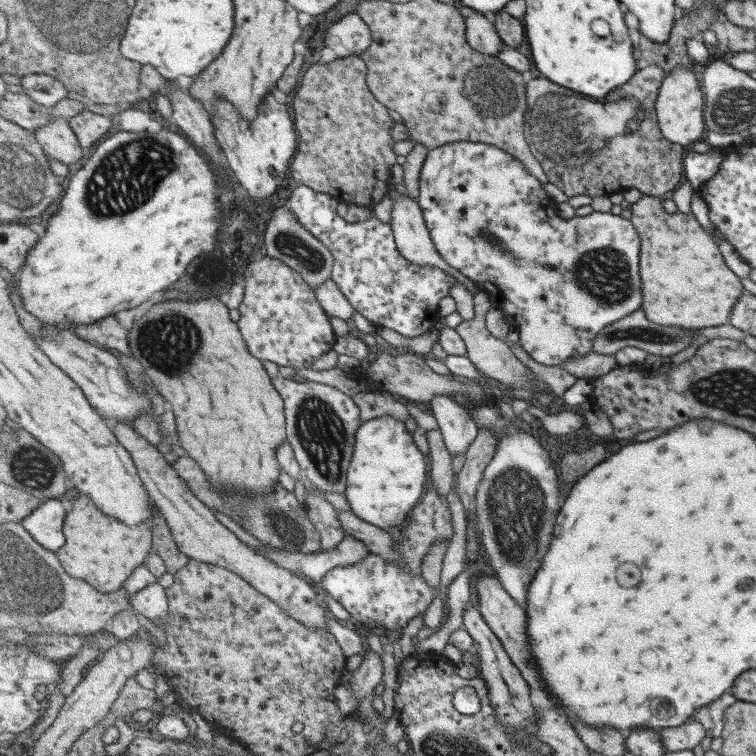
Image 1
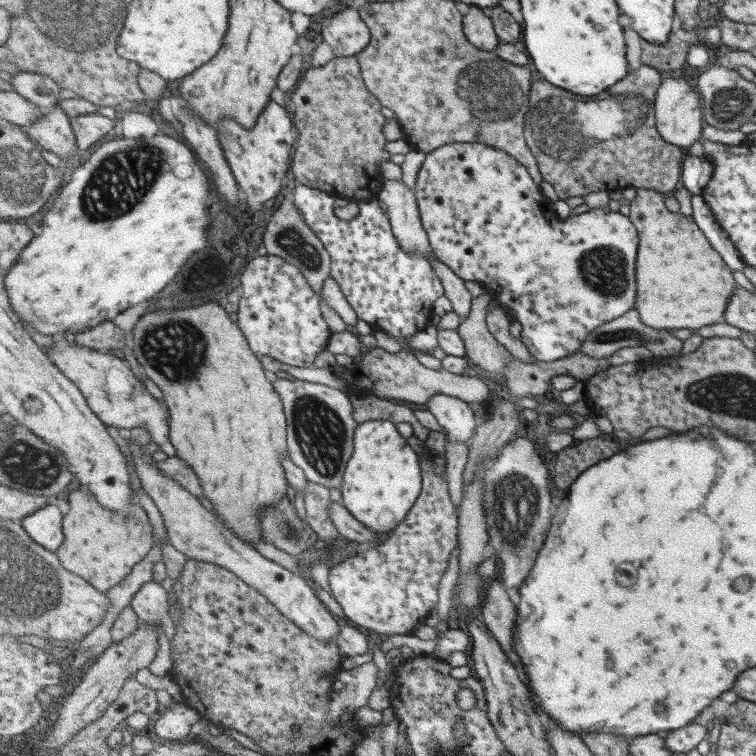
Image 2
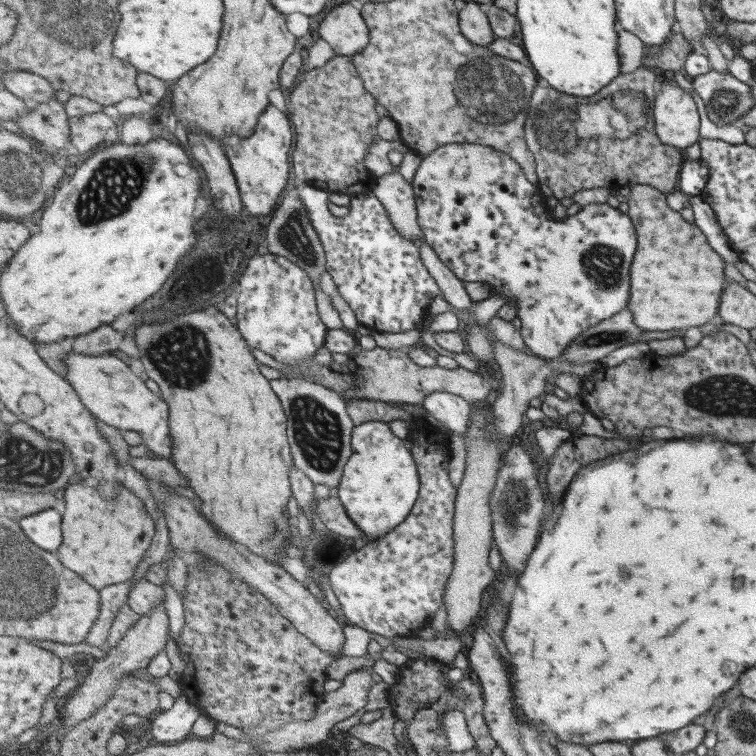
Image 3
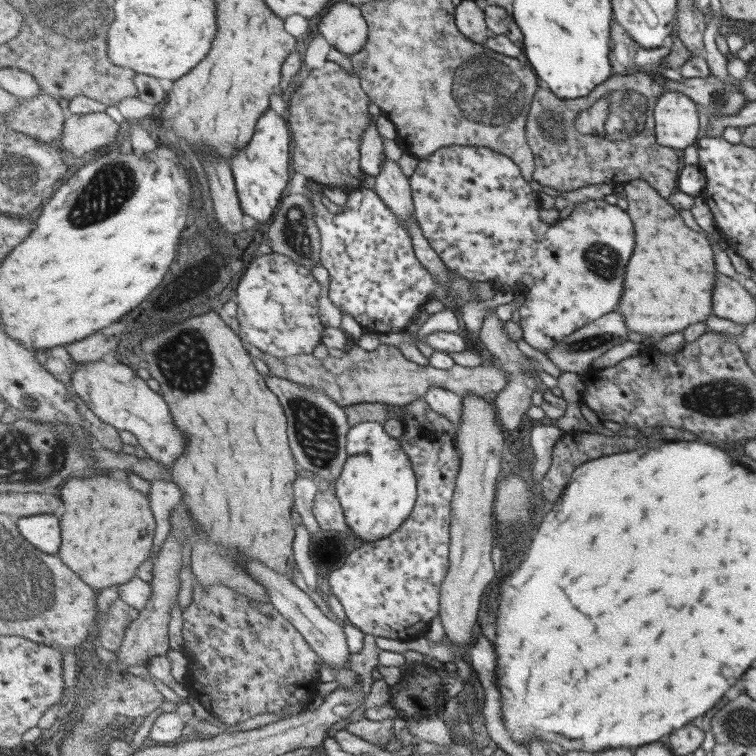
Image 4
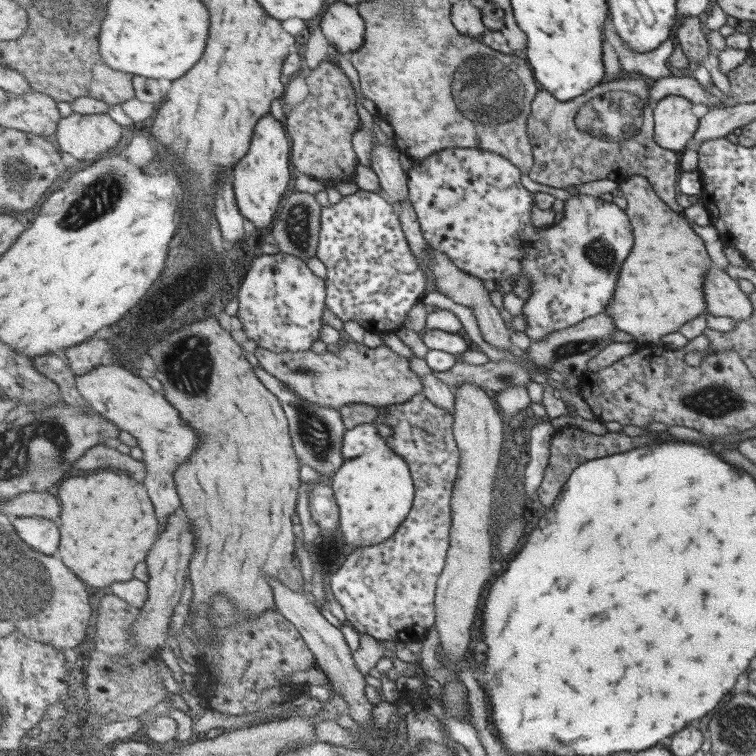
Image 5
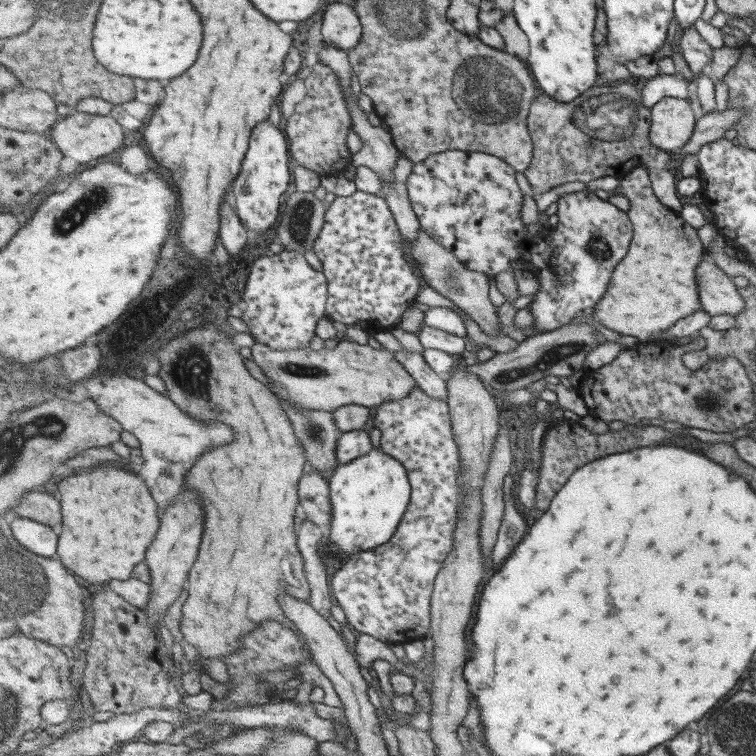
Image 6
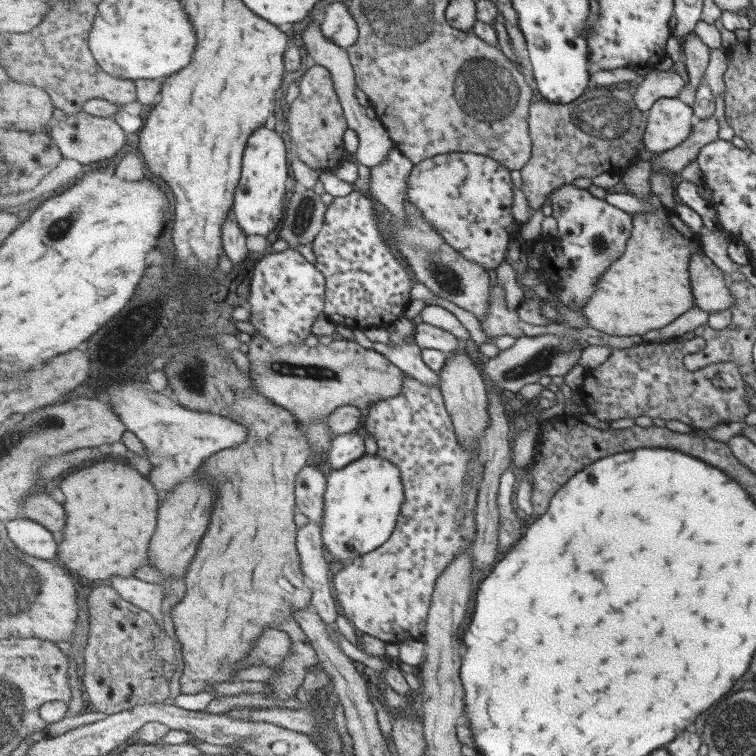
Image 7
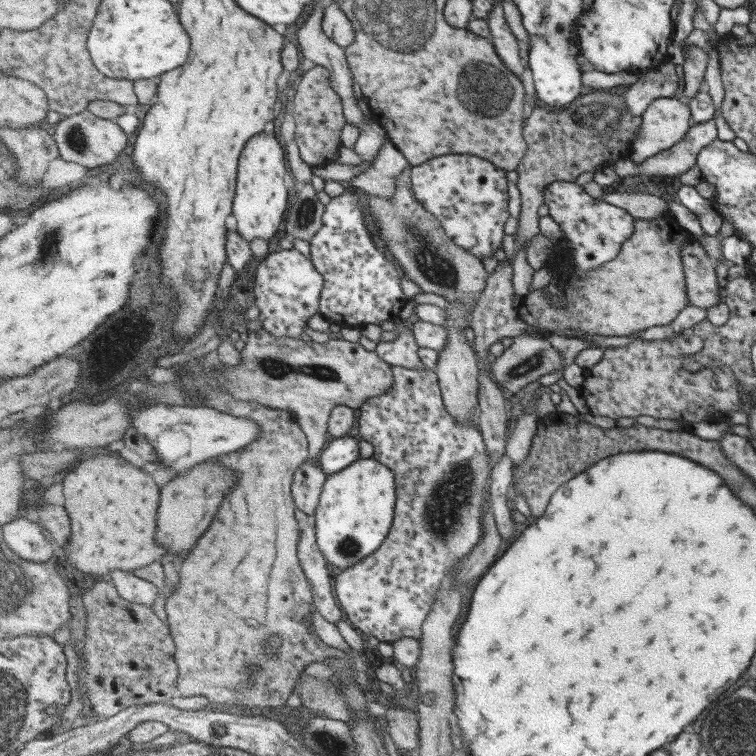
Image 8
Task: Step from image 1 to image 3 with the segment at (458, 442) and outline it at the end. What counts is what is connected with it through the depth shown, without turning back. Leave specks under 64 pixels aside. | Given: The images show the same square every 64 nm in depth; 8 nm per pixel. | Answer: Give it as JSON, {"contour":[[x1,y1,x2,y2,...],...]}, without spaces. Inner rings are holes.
{"contour":[[437,391,425,399,423,407,440,424,445,424,452,434,467,435,473,406,463,397,450,392]]}

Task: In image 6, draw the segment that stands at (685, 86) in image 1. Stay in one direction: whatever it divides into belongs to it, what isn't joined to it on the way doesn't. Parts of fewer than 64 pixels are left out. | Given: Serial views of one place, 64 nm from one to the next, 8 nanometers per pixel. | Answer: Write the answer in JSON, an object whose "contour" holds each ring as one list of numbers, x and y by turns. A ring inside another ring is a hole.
{"contour":[[665,97,653,107,650,141,661,150,675,152,692,140,698,120,687,99]]}

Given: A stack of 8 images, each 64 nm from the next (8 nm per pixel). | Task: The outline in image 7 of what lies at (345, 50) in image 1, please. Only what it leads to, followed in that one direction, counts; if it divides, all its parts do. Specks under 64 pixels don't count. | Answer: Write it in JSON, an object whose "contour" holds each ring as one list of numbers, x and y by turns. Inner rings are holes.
{"contour":[[335,2,327,8,322,32,327,39,346,49,357,43,360,37,358,23,349,13,347,4,341,2]]}

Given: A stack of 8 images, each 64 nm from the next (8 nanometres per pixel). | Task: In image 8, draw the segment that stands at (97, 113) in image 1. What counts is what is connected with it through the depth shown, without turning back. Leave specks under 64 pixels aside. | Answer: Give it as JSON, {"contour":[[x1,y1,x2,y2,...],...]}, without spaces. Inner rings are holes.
{"contour":[[87,110,62,118,57,124,54,137,61,157,65,160,78,162,87,168,97,168,113,164,121,156,121,152,129,146,130,136,121,129,117,119,104,119]]}

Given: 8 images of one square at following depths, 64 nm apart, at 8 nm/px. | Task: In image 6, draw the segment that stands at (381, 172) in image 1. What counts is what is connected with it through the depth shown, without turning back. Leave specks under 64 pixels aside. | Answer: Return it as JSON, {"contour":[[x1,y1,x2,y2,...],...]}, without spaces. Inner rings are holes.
{"contour":[[319,62,303,80,306,87,304,99,297,103,293,114,287,119,286,133,291,144,291,153,301,165,321,177,324,175,344,174,353,167,353,154,347,146,347,134,352,131,353,116,349,112,343,84,337,72]]}

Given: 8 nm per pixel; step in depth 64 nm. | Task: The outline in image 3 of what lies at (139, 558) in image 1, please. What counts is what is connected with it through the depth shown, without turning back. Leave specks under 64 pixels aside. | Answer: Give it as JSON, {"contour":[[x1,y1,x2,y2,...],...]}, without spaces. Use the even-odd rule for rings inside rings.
{"contour":[[81,480,72,482,65,489,64,500,66,512,62,518,62,532,65,536,63,545,58,551,61,562,69,566,73,572,80,574,88,583,91,583,91,586,97,587,97,590,131,580,156,537,156,522,144,500,127,487,122,488,114,500,106,500,97,486]]}

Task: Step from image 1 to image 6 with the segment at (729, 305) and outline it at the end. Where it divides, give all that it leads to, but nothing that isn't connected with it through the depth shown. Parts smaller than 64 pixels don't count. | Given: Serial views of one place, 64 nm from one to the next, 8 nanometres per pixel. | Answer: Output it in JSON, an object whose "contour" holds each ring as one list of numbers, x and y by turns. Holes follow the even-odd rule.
{"contour":[[640,166,633,171,629,171,629,174,625,175,625,178,622,178,619,184,624,194,631,199,631,210,628,210,628,215,634,226,634,235,627,256,615,268,613,280,609,282,609,290,601,298,597,308,593,310,593,316,609,330,615,330,621,335,635,336,640,345,648,344,652,341,651,336,655,335,660,338,668,335,669,328,675,326,681,319,703,308,700,292,697,290,695,272,697,272,696,269,701,260,709,257,709,255,703,247,697,229,693,228,679,212,665,206,656,197,647,167]]}

